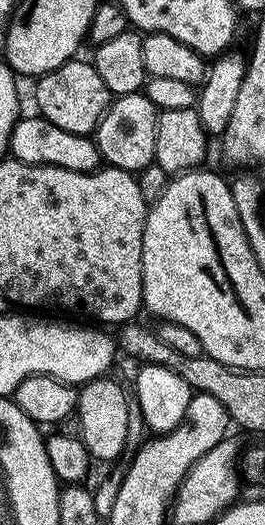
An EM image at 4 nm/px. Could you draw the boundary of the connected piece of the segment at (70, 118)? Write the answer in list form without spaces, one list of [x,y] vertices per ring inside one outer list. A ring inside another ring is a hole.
[[[68,59],[47,75],[38,76],[33,92],[38,114],[50,121],[51,126],[65,129],[65,133],[90,136],[111,106],[113,96],[105,81],[101,81],[101,73],[97,73],[94,62],[82,63],[81,59]]]

